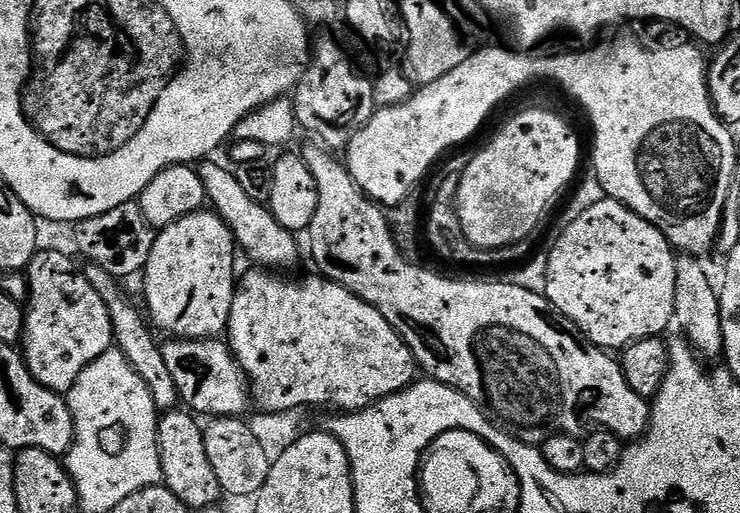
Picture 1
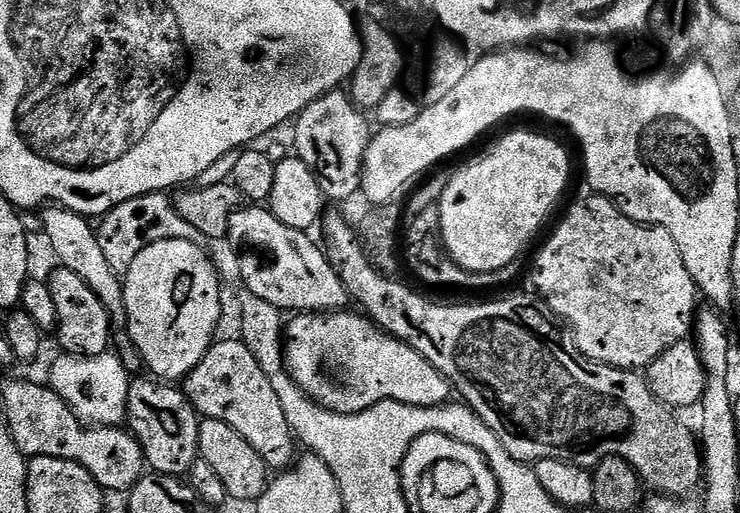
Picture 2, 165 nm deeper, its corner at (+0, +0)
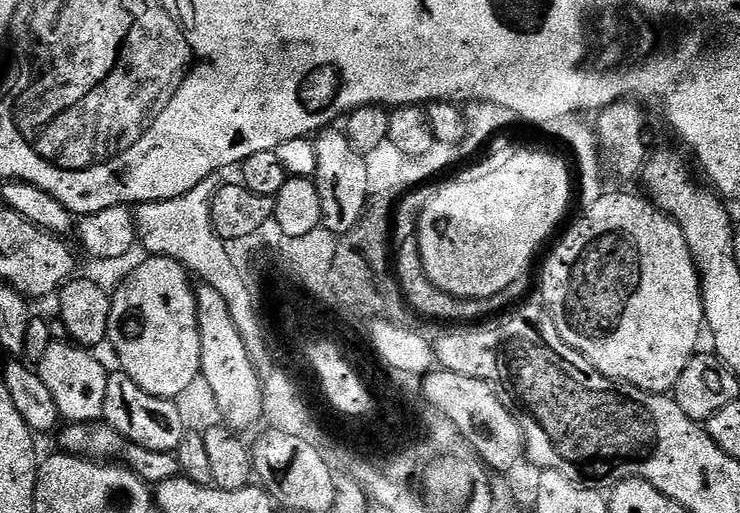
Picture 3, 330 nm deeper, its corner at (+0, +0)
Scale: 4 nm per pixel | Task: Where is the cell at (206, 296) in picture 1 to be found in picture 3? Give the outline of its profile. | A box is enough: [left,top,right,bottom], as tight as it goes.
[107,256,200,400]

